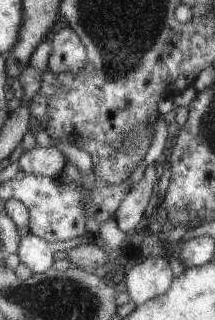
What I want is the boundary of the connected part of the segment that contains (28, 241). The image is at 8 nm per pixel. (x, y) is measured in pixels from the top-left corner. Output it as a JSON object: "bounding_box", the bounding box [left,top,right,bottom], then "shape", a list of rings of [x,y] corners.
{"bounding_box":[17,232,89,273],"shape":[[[30,232],[20,242],[17,252],[21,262],[27,264],[34,273],[44,273],[53,262],[52,254],[57,251],[66,251],[78,244],[87,244],[89,236],[72,238],[68,241],[48,243],[40,236]]]}

